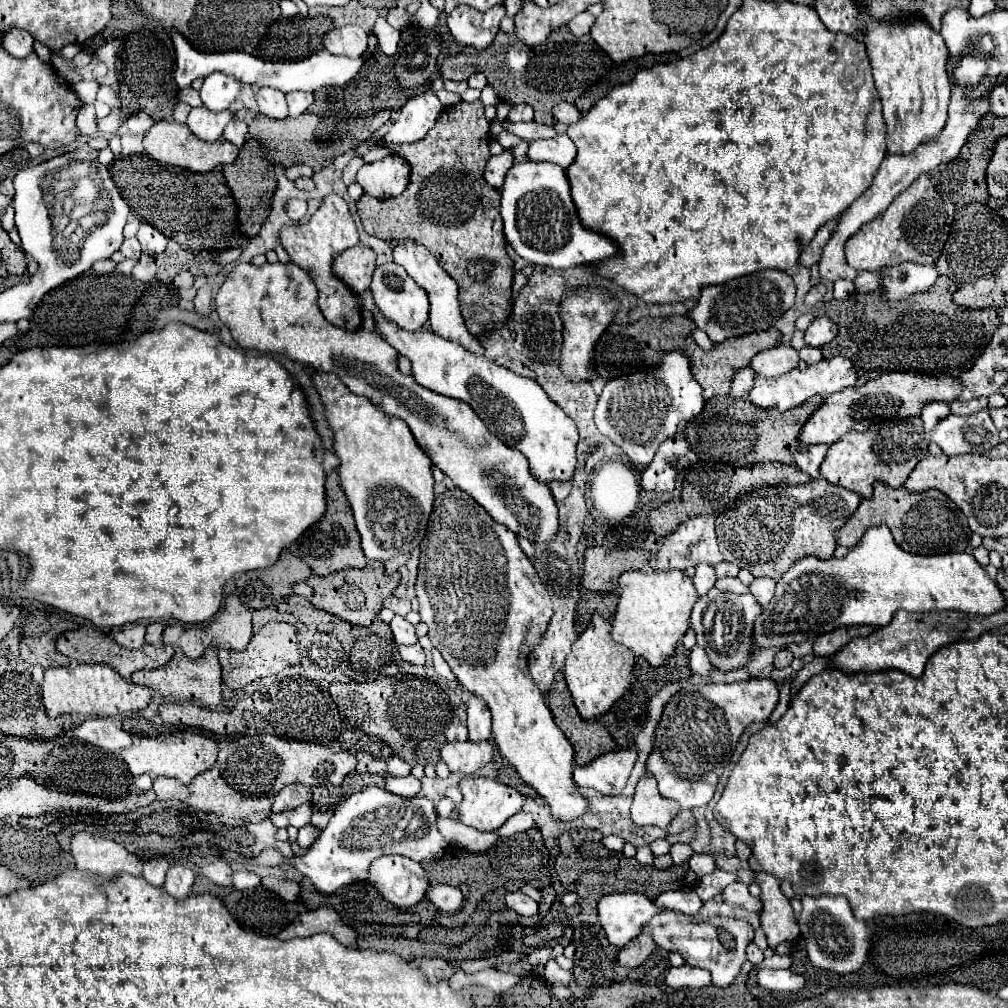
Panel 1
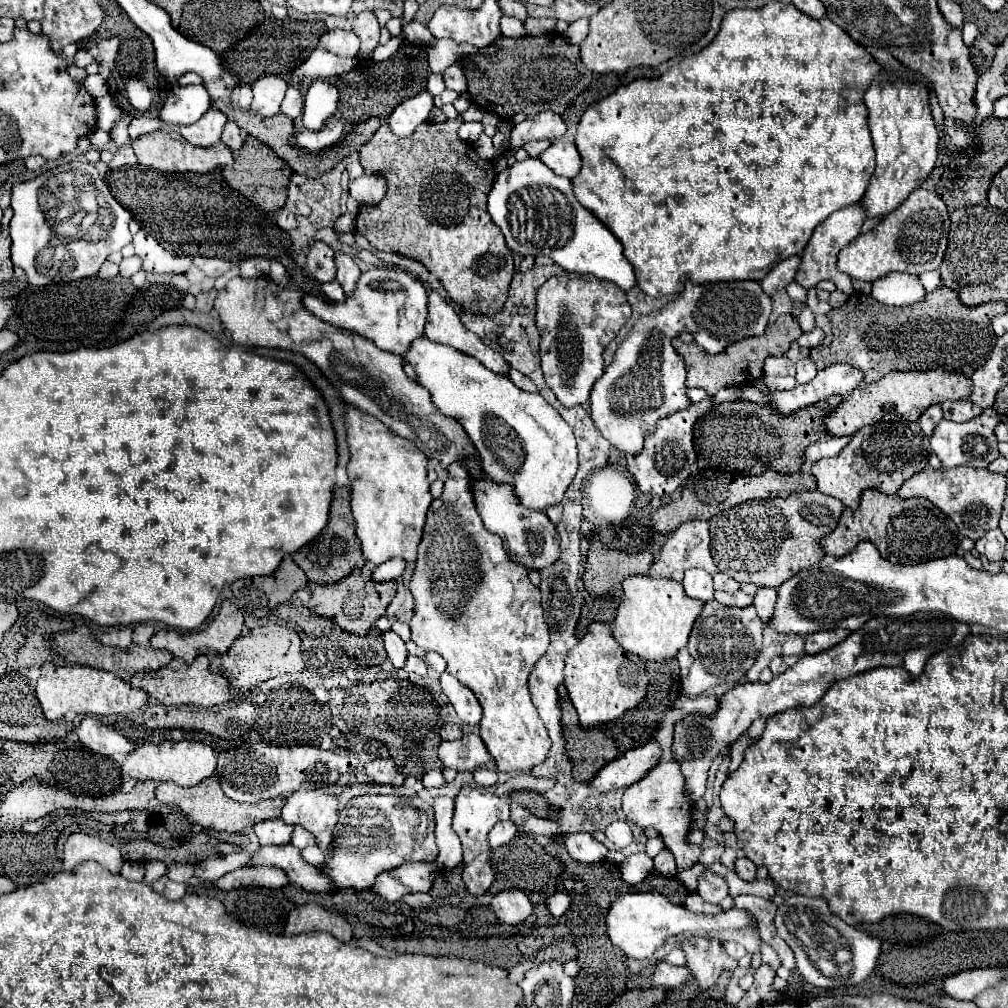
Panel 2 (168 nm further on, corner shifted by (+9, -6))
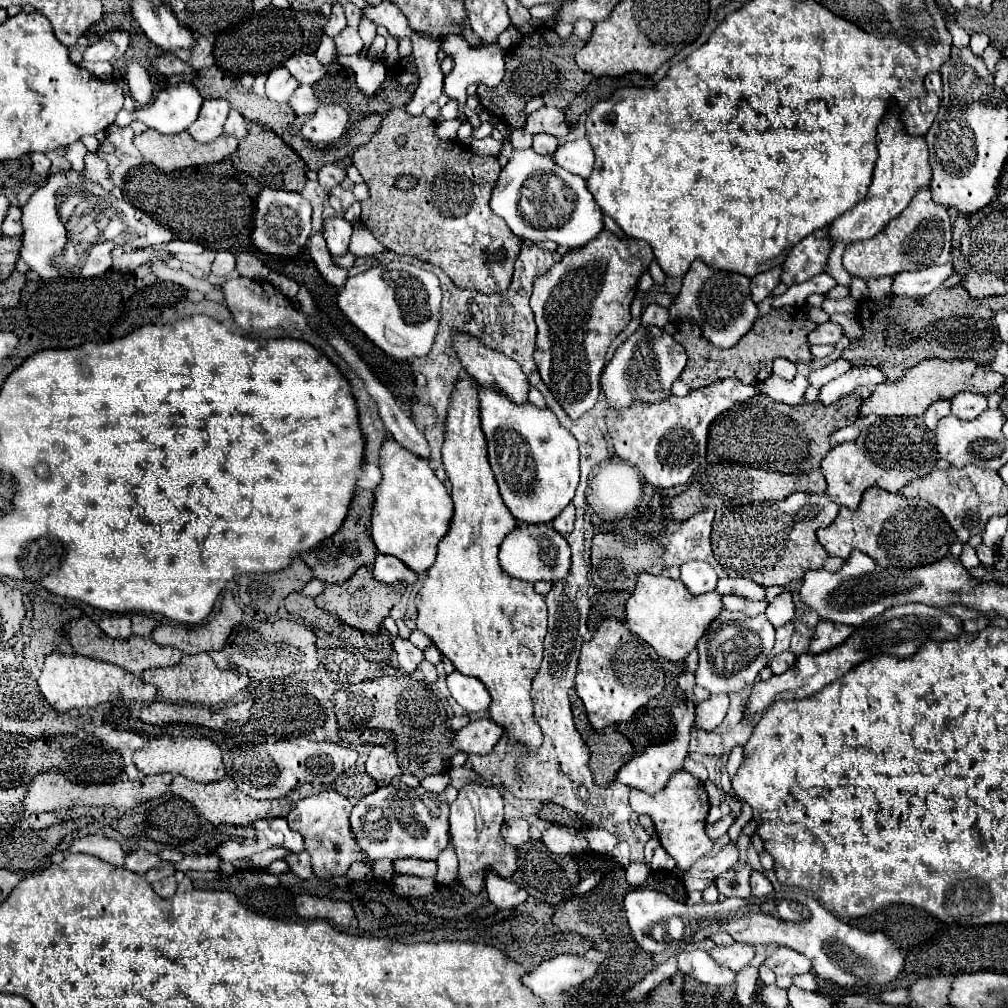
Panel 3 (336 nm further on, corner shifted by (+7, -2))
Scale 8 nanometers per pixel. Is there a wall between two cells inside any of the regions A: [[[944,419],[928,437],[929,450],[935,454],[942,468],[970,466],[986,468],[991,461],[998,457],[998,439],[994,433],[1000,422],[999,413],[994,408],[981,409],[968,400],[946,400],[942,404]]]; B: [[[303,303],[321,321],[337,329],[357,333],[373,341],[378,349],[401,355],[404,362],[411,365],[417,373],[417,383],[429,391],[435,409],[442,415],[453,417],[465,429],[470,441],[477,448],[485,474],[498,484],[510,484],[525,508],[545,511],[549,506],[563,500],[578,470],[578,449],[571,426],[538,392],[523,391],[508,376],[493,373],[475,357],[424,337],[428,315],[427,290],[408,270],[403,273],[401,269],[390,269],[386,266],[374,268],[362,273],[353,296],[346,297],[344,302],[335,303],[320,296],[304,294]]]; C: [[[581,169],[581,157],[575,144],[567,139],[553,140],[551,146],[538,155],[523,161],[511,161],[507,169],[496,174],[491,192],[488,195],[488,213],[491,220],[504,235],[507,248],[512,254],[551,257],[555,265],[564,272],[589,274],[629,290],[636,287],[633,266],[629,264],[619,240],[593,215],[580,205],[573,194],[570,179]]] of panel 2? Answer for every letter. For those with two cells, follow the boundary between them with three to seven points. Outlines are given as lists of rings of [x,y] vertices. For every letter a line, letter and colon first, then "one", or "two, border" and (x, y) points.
A: two, border (984, 410), (967, 420), (954, 421), (946, 417), (944, 418)
B: two, border (423, 336), (415, 339), (401, 355)
C: two, border (538, 157), (556, 174), (566, 176), (569, 179)

